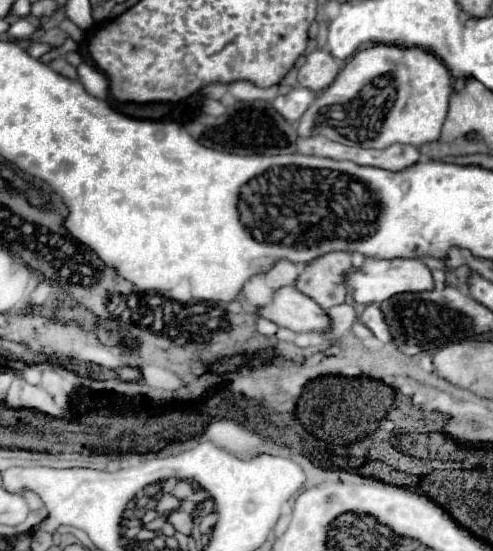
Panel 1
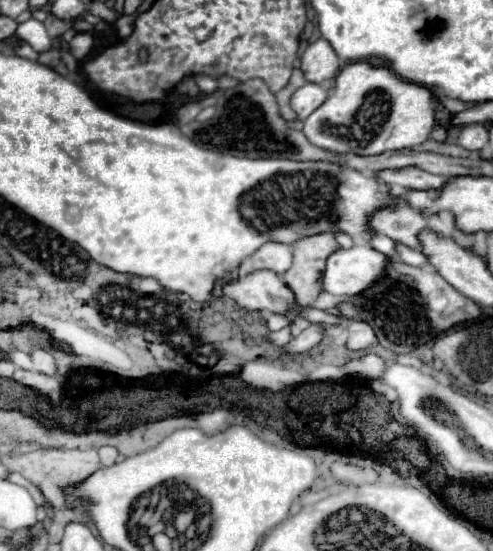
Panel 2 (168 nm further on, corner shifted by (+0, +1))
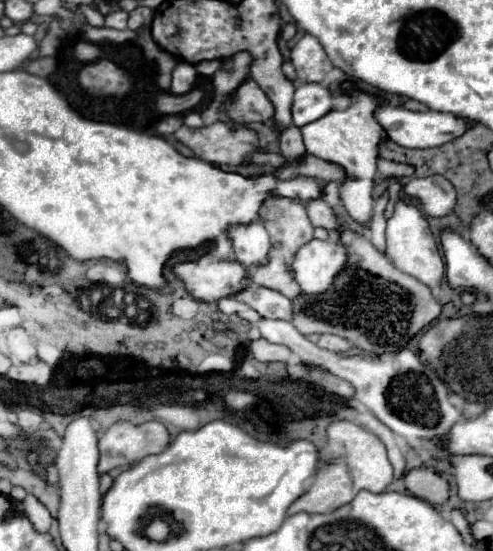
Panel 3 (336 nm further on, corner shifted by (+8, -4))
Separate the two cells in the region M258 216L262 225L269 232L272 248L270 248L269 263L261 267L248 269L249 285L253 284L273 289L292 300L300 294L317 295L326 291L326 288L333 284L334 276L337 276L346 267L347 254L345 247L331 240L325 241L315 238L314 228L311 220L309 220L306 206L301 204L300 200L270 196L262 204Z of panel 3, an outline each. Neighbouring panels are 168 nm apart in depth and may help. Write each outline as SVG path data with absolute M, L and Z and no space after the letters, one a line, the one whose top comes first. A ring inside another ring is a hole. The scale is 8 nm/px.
M270 196L262 204L258 212L260 222L269 232L272 248L269 253L269 263L261 267L248 269L248 284L259 285L278 291L291 300L302 294L299 283L294 278L292 263L297 255L298 248L309 243L314 236L314 228L309 220L306 206L300 200L281 198L280 196Z
M313 238L298 248L292 269L302 294L317 295L333 284L334 276L346 267L347 254L342 244Z

